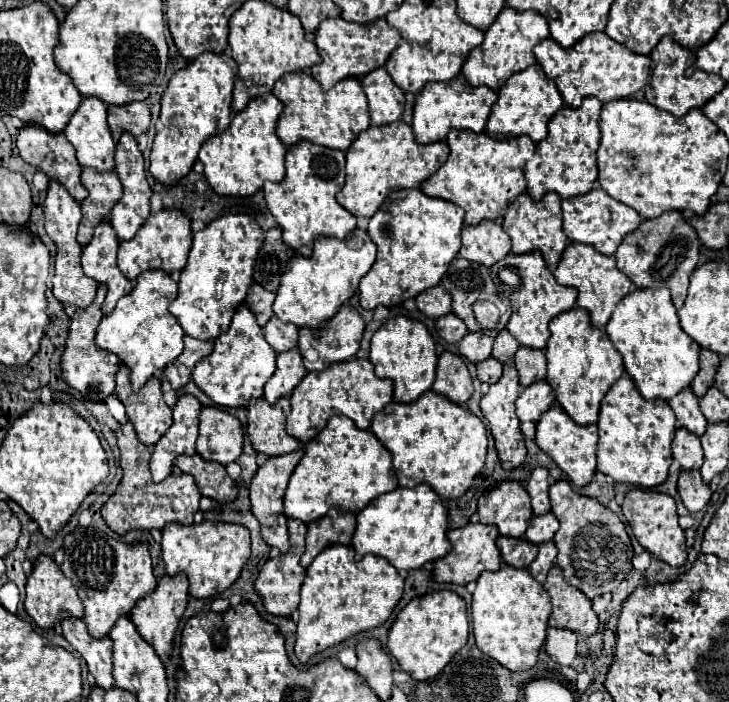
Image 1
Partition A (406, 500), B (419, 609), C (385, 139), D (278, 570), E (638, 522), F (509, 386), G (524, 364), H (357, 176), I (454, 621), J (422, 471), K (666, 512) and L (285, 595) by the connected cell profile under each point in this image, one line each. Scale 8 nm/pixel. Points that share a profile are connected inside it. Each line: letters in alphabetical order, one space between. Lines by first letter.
A
B I
C H
D L
E K
F
G
J

